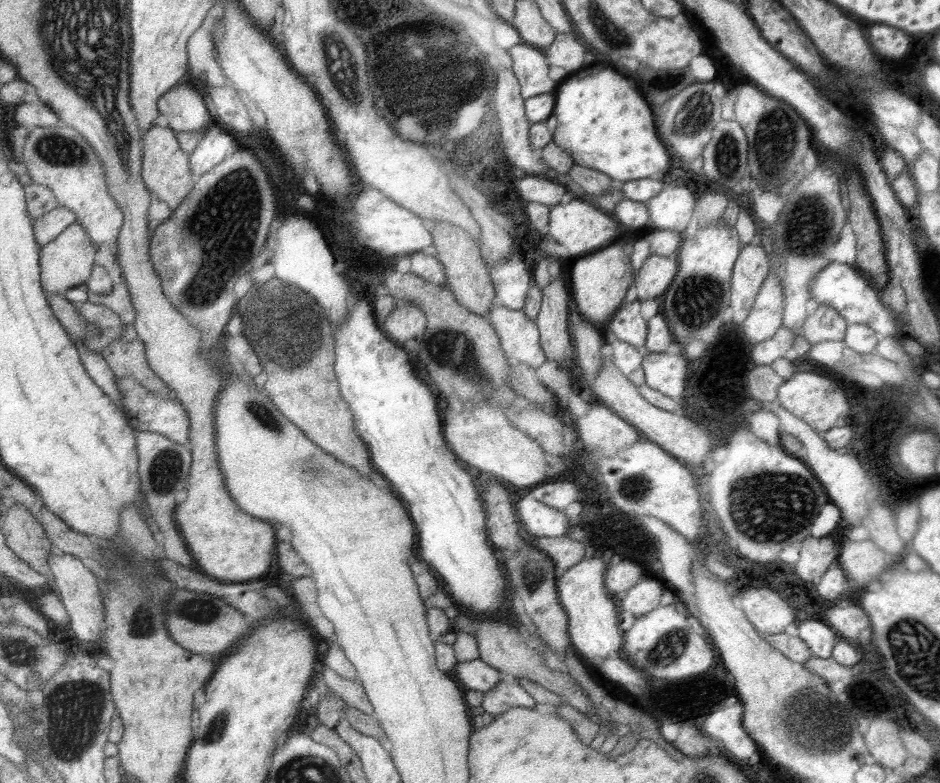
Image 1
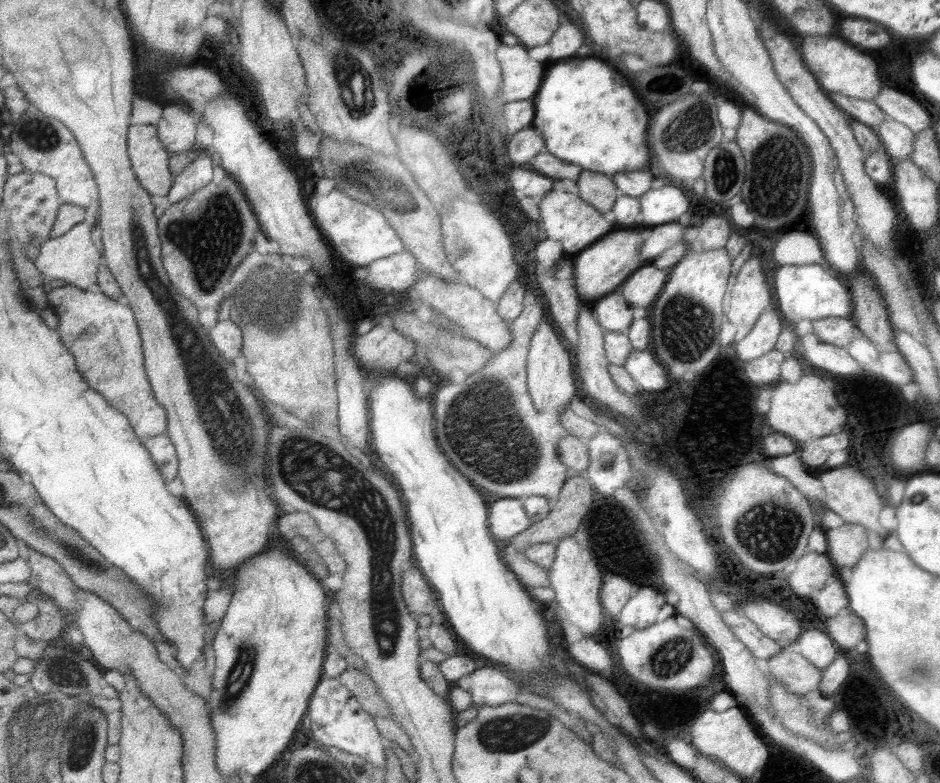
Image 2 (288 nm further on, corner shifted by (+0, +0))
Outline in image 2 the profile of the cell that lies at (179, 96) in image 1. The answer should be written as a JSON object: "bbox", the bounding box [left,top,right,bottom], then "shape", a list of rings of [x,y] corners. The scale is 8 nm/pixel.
{"bbox":[157,104,199,154],"shape":[[[187,104],[167,106],[161,110],[161,120],[157,124],[157,136],[161,146],[169,154],[185,152],[191,148],[197,148],[195,142],[195,126],[197,126],[199,114],[191,112]]]}

